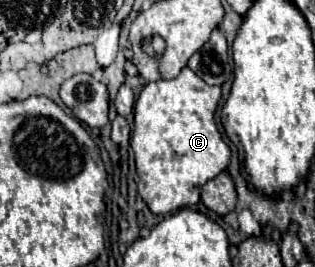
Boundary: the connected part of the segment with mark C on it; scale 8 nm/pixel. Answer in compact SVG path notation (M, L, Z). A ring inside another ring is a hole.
M215 29L211 33L211 39L189 59L187 67L175 77L175 79L161 79L155 83L147 83L135 103L135 129L131 137L131 149L135 153L135 165L139 175L139 195L155 215L167 215L185 207L191 207L199 203L201 187L217 177L221 171L227 169L231 149L223 141L221 133L215 125L215 109L221 99L221 87L211 85L223 85L231 77L231 61L229 61L229 49L225 35Z

